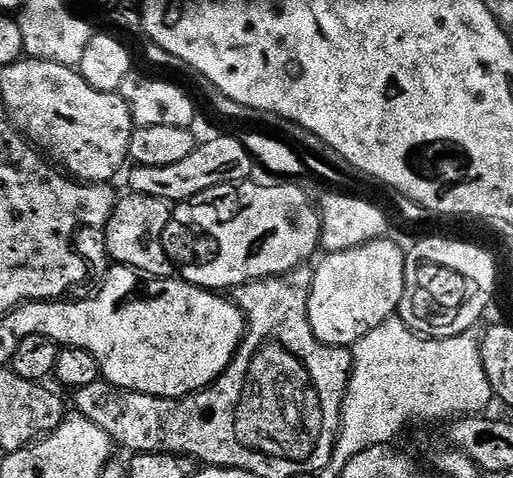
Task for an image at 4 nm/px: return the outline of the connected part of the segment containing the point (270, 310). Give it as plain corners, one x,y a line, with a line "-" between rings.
298,265
285,275
275,275
273,279
256,279
252,283
243,283
235,288
234,302
237,307
256,307
260,311
260,331
276,331
276,335
295,351
300,351
300,343
304,343
304,364
310,369
310,377
318,389
318,397
322,397
325,409
335,412
338,407
338,391
336,383
346,385
352,376
352,352
347,347
327,347
320,343
316,347
308,347
312,343
312,330
308,322
308,302
312,288
311,266

